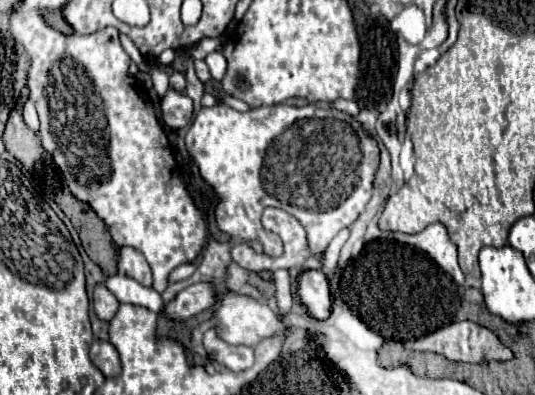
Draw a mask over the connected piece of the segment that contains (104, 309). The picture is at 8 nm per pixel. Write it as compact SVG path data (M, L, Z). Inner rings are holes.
M98 283L98 285L96 285L92 299L94 299L94 311L96 311L96 315L98 315L100 319L110 321L110 319L116 315L120 303L118 303L118 299L110 293L110 289L108 289L104 283Z

